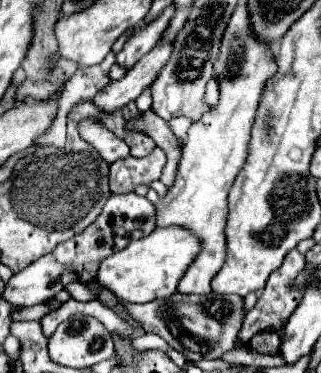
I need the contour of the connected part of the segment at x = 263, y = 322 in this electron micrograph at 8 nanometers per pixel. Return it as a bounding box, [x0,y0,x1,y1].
[237,250,305,344]

